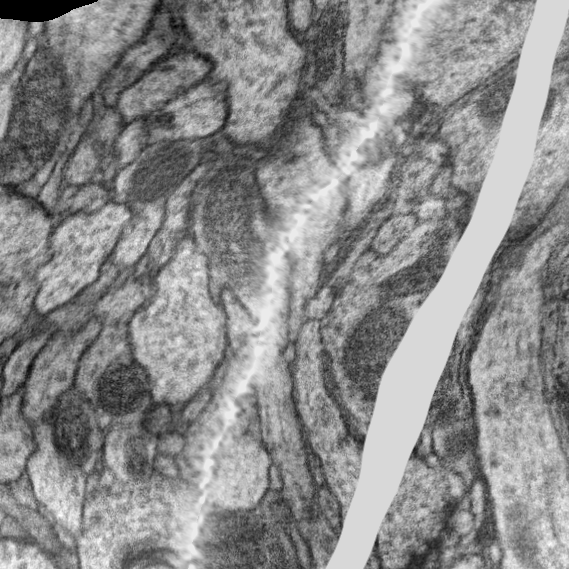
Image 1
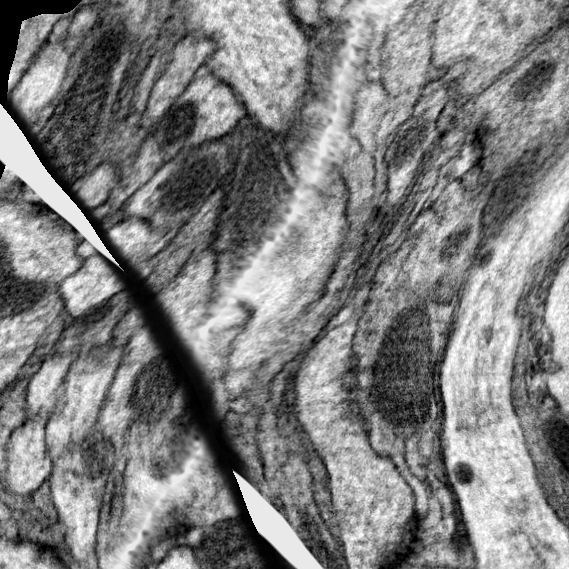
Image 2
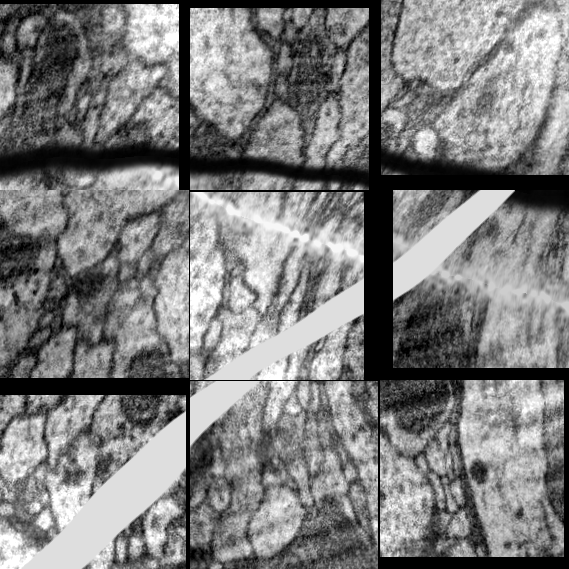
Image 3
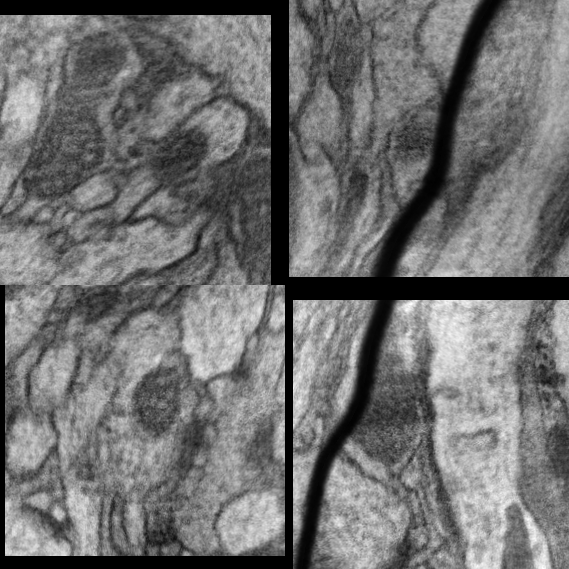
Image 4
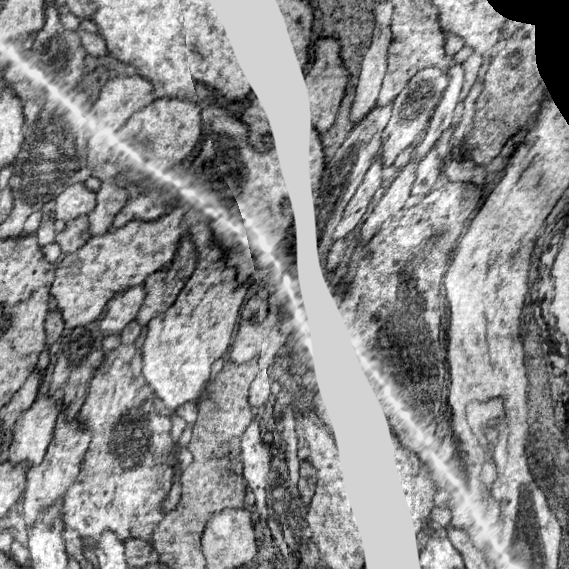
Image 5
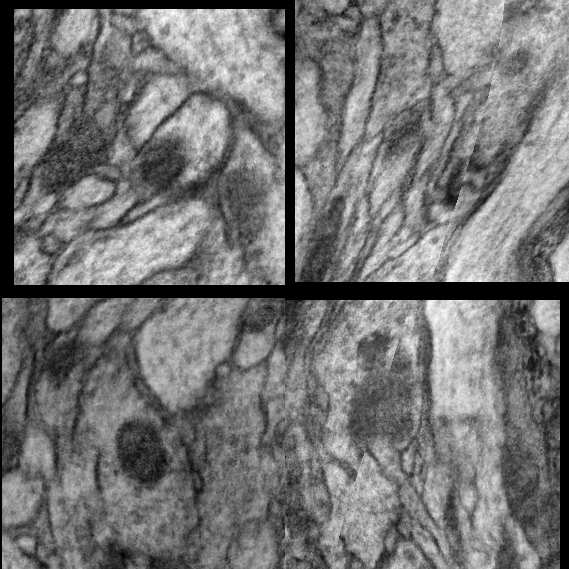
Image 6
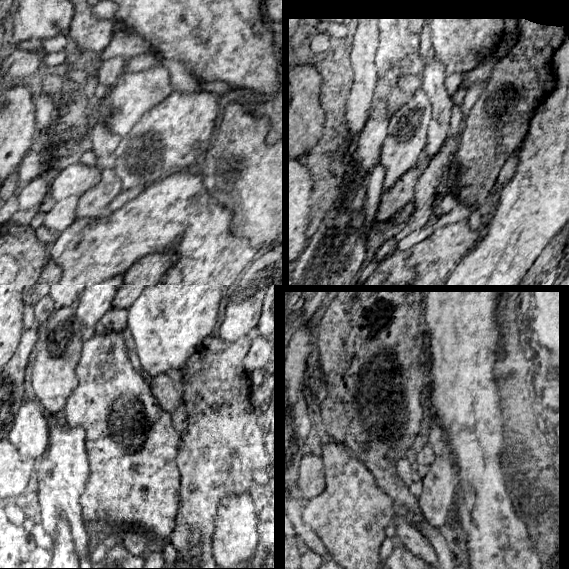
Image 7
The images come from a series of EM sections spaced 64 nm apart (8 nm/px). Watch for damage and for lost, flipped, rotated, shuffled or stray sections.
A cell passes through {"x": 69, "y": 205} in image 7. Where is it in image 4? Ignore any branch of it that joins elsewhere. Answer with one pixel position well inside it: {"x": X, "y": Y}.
{"x": 92, "y": 226}

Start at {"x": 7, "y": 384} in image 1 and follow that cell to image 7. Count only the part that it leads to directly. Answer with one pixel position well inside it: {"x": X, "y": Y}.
{"x": 29, "y": 433}

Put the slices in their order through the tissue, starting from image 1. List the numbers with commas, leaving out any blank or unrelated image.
1, 2, 3, 4, 5, 6, 7

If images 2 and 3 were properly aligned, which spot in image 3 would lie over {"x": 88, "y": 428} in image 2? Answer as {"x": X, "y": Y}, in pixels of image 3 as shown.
{"x": 87, "y": 417}

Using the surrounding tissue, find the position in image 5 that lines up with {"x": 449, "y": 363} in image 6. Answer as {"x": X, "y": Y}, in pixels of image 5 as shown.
{"x": 468, "y": 344}

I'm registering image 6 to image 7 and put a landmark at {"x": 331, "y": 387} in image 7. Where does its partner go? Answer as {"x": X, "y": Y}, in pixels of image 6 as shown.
{"x": 331, "y": 412}

